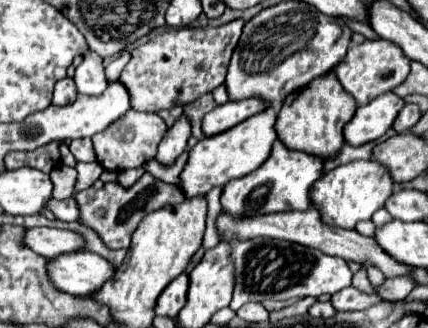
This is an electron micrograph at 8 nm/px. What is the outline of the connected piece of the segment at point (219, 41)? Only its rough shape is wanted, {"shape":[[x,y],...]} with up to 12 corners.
{"shape":[[245,20],[163,32],[121,82],[139,112],[225,82]]}

